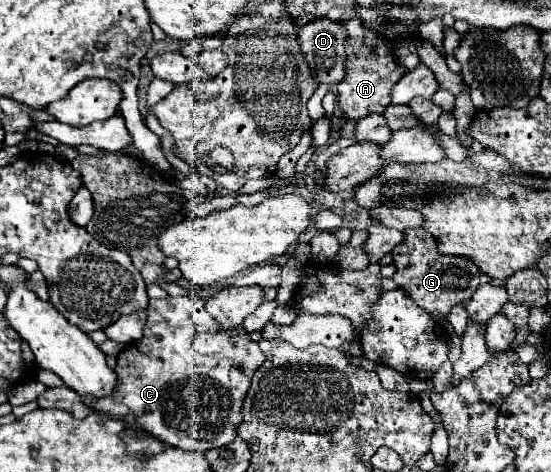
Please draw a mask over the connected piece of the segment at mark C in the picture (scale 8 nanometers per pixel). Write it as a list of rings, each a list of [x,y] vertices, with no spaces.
[[[167,297],[167,299],[151,299],[147,307],[147,321],[143,327],[143,337],[129,343],[119,355],[115,373],[119,375],[119,389],[107,401],[95,401],[97,405],[89,405],[87,397],[83,403],[91,411],[111,411],[113,415],[121,415],[121,403],[129,407],[143,429],[151,435],[159,437],[167,445],[181,447],[185,451],[205,453],[215,447],[225,447],[235,441],[237,427],[243,421],[243,399],[251,385],[251,377],[255,369],[265,361],[259,345],[249,337],[243,325],[237,329],[221,329],[221,325],[205,311],[205,305],[199,297]]]

